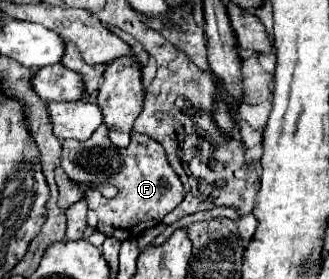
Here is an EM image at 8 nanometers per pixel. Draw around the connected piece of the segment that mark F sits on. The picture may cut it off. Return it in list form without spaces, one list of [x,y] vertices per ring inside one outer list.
[[[102,124],[84,142],[62,142],[60,168],[76,184],[112,184],[118,188],[118,194],[110,200],[106,200],[98,190],[88,190],[84,196],[88,202],[88,226],[118,240],[140,236],[144,230],[162,222],[162,218],[184,200],[184,186],[178,174],[170,168],[164,148],[146,134],[132,134],[126,148],[116,148],[110,144],[106,126]]]

